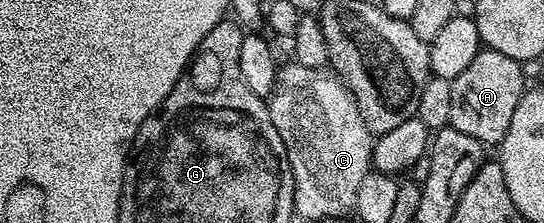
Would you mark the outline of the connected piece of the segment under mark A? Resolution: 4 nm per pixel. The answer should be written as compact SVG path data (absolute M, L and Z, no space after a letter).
M485 47L479 49L476 59L472 59L466 70L460 71L460 75L456 75L456 79L450 83L452 119L449 128L464 131L464 135L472 135L472 139L482 142L486 147L494 147L502 142L511 126L516 105L528 88L522 69L523 62L508 59L508 55L500 55L500 51Z

